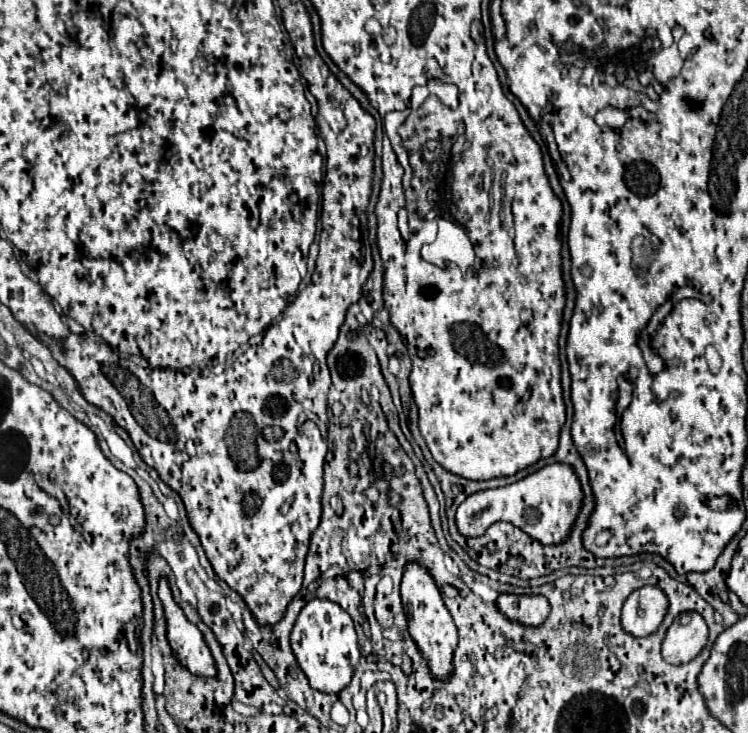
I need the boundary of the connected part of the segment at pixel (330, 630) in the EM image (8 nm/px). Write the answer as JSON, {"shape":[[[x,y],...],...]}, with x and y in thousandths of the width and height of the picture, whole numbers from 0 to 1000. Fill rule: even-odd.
{"shape":[[[416,817],[410,823],[389,861],[392,891],[413,926],[413,935],[432,945],[453,945],[467,935],[475,907],[480,905],[480,877],[472,858],[472,844],[453,823],[440,817]]]}

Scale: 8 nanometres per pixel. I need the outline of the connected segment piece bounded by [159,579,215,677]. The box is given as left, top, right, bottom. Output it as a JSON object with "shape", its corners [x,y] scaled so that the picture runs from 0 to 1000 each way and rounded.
{"shape":[[[221,790],[213,795],[213,814],[221,828],[223,842],[223,872],[237,894],[237,899],[261,921],[287,921],[287,902],[271,874],[266,858],[250,847],[239,825],[231,820],[229,804]]]}

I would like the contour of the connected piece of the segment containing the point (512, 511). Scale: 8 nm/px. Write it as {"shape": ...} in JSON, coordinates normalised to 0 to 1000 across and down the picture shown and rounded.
{"shape":[[[755,632],[729,634],[718,645],[667,667],[638,670],[624,678],[608,703],[614,727],[622,733],[640,733],[651,724],[656,714],[676,711],[691,718],[726,744],[755,741],[763,730],[763,719],[771,711],[771,703],[779,692],[779,670],[774,651]]]}

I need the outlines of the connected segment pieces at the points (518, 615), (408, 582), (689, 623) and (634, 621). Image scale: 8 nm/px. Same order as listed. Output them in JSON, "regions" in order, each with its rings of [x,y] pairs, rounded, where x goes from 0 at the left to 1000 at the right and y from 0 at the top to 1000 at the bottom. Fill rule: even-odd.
{"regions":[[[[670,809],[664,817],[664,828],[680,844],[689,844],[689,847],[697,847],[697,850],[713,853],[713,855],[723,853],[737,834],[737,825],[726,812]]],[[[549,765],[539,776],[539,793],[536,793],[536,817],[541,828],[541,839],[547,847],[547,864],[557,883],[566,888],[574,913],[579,915],[582,924],[598,924],[603,918],[603,899],[606,899],[606,885],[611,880],[611,855],[603,844],[603,836],[598,834],[590,806],[579,790],[579,784],[566,774],[560,765]]],[[[913,836],[892,858],[886,872],[886,899],[897,907],[921,905],[934,894],[948,869],[948,855],[934,836]]],[[[862,798],[857,804],[849,804],[838,814],[833,825],[830,850],[838,864],[849,869],[865,869],[878,861],[889,839],[892,812],[876,798]]]]}

